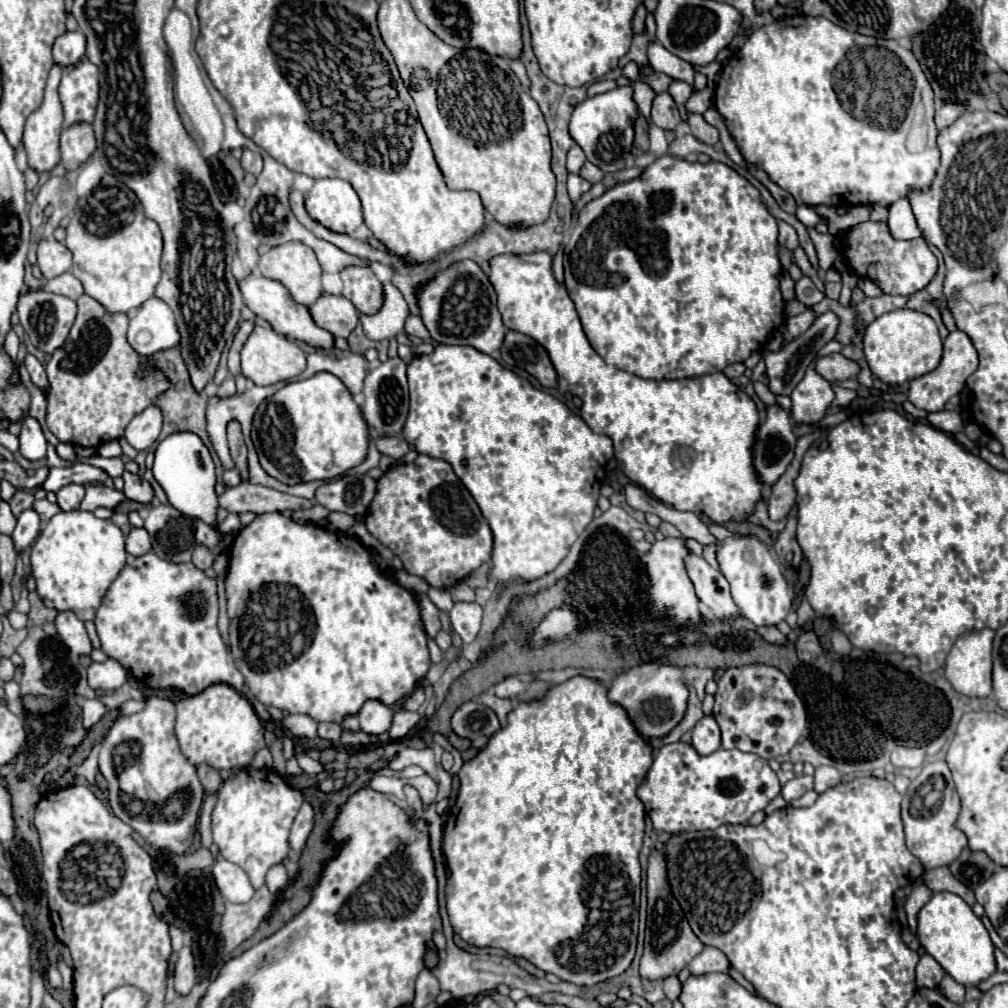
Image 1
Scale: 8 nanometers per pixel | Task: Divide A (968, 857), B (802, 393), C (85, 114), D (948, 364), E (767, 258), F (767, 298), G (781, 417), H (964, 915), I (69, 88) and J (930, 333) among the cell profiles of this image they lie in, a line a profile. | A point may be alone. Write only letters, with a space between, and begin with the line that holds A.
A
B
C I
D
E F
G
H
J

